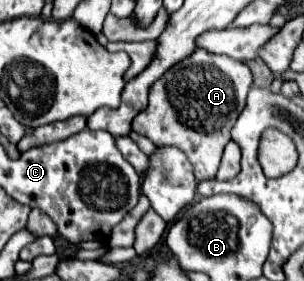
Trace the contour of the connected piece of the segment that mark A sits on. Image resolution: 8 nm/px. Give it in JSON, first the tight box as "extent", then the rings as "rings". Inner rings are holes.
{"extent":[133,49,253,181],"rings":[[[195,49],[151,85],[149,105],[133,119],[133,131],[145,135],[157,147],[179,147],[193,163],[197,181],[213,179],[223,149],[231,141],[231,127],[245,107],[251,81],[253,77],[245,63]]]}

